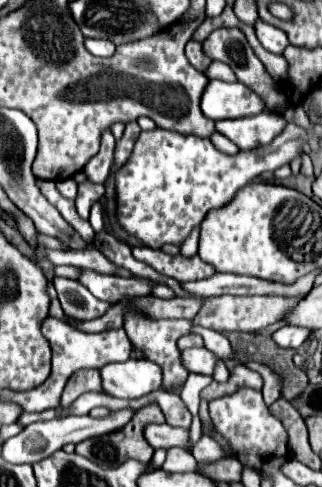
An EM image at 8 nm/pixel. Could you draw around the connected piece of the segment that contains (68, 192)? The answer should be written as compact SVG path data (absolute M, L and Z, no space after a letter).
M72 178L60 180L60 182L58 182L58 192L60 192L64 198L68 198L68 200L76 200L78 186L76 186L76 182L74 182Z

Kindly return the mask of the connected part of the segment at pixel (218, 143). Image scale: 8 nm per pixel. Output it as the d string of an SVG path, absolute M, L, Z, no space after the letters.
M214 132L214 134L210 136L210 140L212 140L212 144L214 144L220 152L224 152L224 154L238 154L238 150L240 150L232 140L226 140L220 132Z

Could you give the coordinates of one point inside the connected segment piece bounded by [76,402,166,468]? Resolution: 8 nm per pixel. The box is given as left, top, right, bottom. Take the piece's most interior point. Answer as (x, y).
(111, 450)

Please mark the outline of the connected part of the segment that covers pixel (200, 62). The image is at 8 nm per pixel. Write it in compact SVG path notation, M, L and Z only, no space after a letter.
M190 40L190 42L186 44L186 58L188 58L188 62L190 62L194 68L198 68L198 70L202 70L202 72L206 72L208 64L212 62L212 60L202 52L202 44L200 44L200 42L194 42L194 40Z

